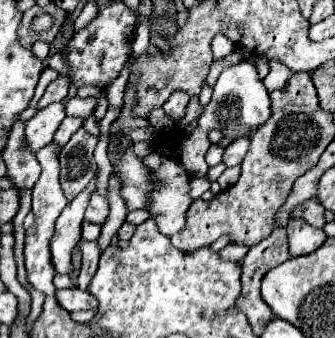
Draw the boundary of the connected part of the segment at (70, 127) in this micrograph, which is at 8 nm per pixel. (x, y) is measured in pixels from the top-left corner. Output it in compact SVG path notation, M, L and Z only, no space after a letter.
M65 118L65 120L61 122L61 126L59 126L57 134L55 134L55 142L57 142L59 150L61 150L61 148L69 142L69 138L83 126L83 122L85 122L85 118Z

